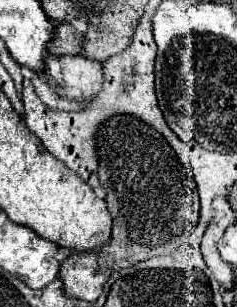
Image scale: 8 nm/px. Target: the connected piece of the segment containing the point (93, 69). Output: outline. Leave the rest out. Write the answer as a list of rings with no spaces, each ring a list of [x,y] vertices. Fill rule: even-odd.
[[[47,56],[47,74],[61,86],[61,94],[69,100],[93,100],[103,86],[103,64],[85,56]]]

